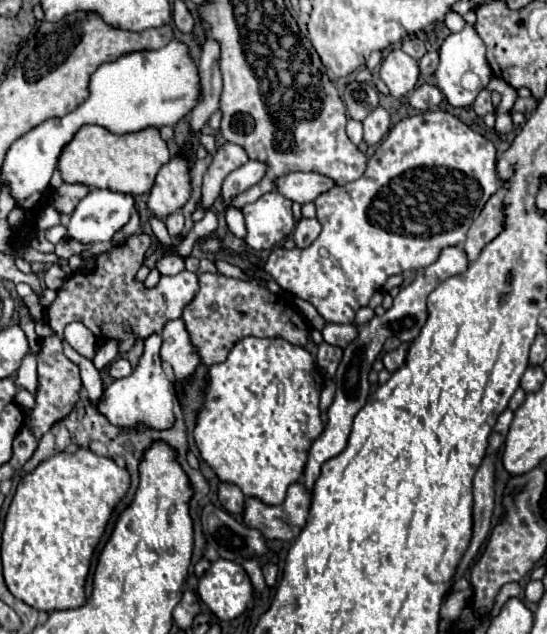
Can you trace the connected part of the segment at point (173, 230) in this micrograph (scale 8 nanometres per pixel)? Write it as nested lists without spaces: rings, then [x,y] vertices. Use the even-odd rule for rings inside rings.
[[[174,212],[174,214],[166,216],[164,222],[166,222],[168,232],[170,232],[172,238],[174,238],[174,236],[180,236],[180,232],[182,232],[182,228],[184,228],[184,216],[182,216],[182,212]]]

